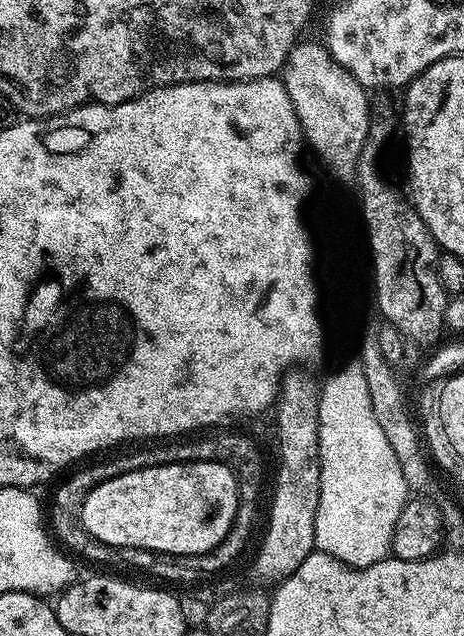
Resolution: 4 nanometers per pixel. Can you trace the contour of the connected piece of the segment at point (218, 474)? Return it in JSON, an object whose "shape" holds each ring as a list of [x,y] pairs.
{"shape":[[[224,463],[161,464],[159,467],[124,473],[96,485],[84,501],[82,521],[84,529],[92,537],[115,549],[136,547],[139,552],[164,553],[170,557],[190,556],[204,554],[217,546],[229,533],[237,516],[238,504],[237,478]]]}

